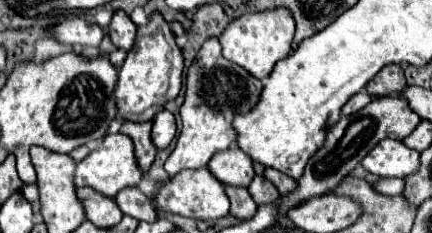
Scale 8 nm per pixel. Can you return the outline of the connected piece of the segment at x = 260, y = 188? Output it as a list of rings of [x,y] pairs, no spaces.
[[[254,176],[252,184],[248,186],[248,192],[250,192],[250,196],[254,198],[254,202],[258,206],[260,204],[274,204],[280,198],[276,186],[270,180],[262,178],[262,176]]]

